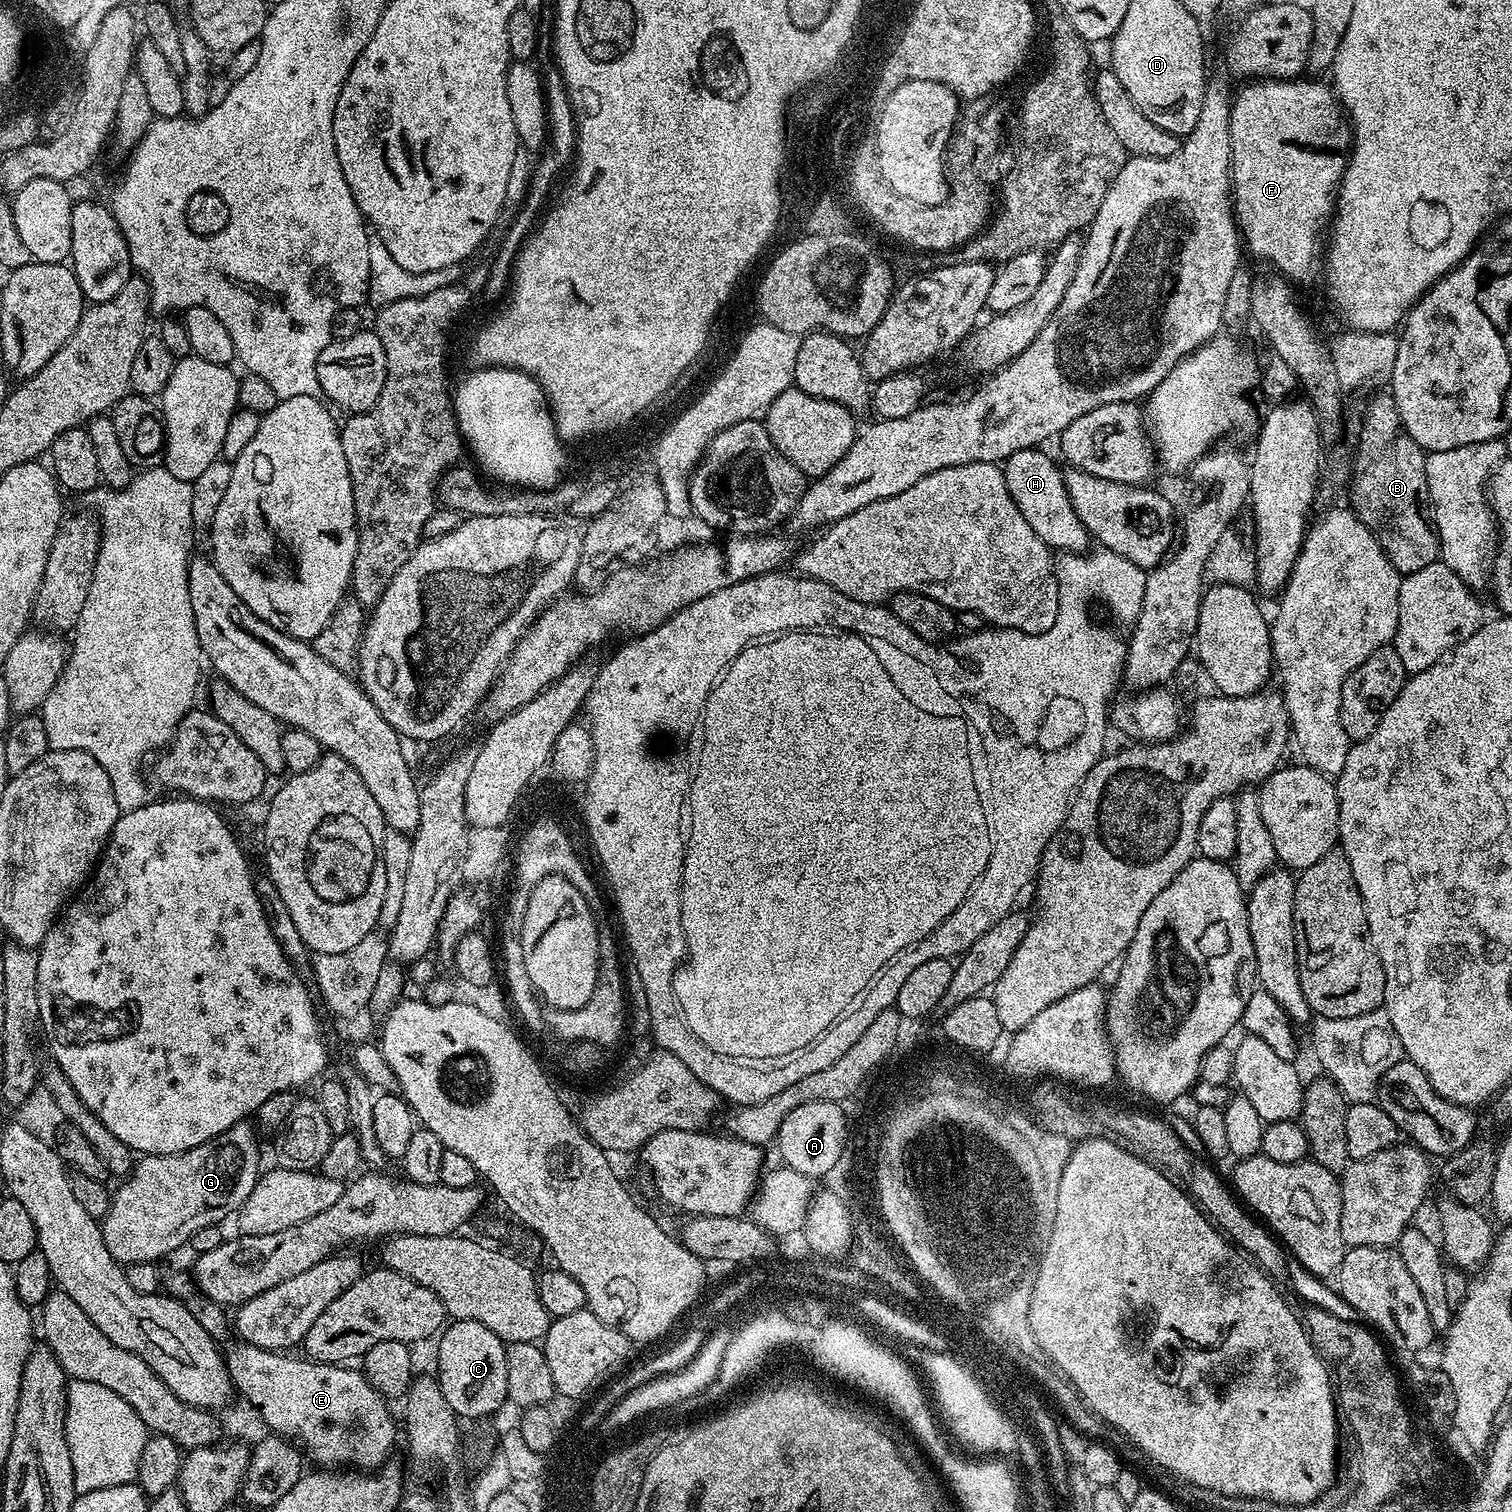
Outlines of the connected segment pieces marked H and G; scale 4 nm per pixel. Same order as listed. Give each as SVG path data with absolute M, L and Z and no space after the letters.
M1039 447L1018 450L1003 461L1006 490L1014 498L1014 506L1022 510L1022 518L1030 522L1034 534L1042 538L1049 548L1060 552L1087 552L1090 548L1090 537L1086 526L1074 514L1070 494L1064 485L1064 472Z
M241 1122L202 1142L202 1146L194 1146L185 1152L165 1156L141 1155L121 1183L125 1184L112 1192L112 1205L102 1220L106 1250L110 1250L110 1254L121 1266L147 1260L160 1262L163 1256L178 1251L183 1244L185 1247L196 1232L202 1230L202 1226L220 1224L228 1215L231 1217L236 1214L250 1197L256 1181L262 1175L260 1144L256 1141L256 1136L258 1137L257 1129L251 1123Z

